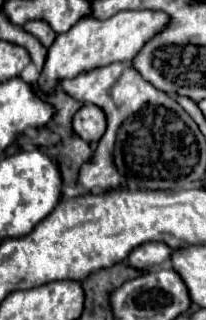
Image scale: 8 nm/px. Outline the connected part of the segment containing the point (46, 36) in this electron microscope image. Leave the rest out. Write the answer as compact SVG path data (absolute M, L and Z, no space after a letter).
M31 20L31 22L23 24L23 30L29 32L29 34L33 34L45 48L49 48L49 46L53 44L55 36L57 36L57 34L51 30L51 26L49 26L47 22L43 22L43 20Z

